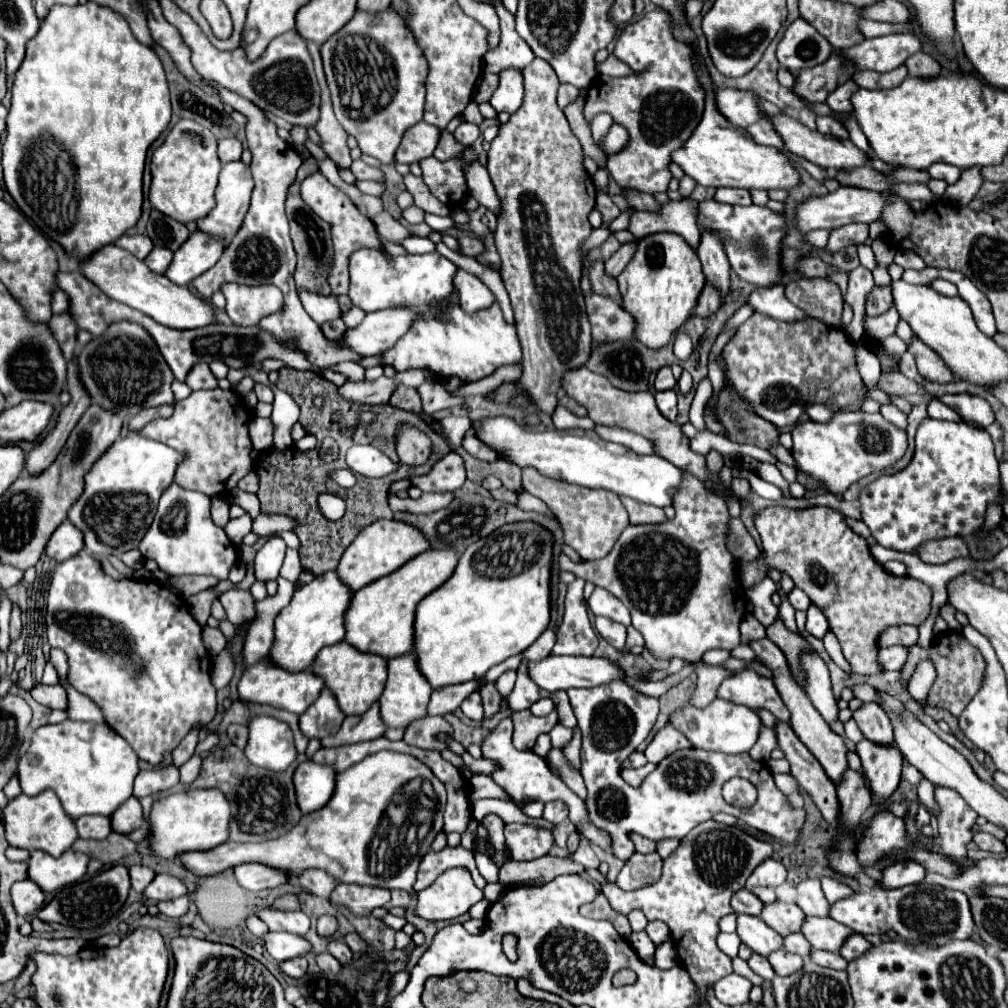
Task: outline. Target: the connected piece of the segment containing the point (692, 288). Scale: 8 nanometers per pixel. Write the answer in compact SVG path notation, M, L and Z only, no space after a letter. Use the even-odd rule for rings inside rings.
M656 232L656 234L642 238L634 260L618 276L618 288L620 288L620 296L622 296L620 306L628 314L632 314L632 318L636 322L636 330L632 336L638 342L644 342L644 346L648 346L650 350L660 350L660 348L668 346L672 340L672 334L676 334L678 328L692 316L692 310L698 302L698 296L700 296L704 284L706 284L706 278L702 274L698 254L684 242L684 238L680 238L678 234L672 234L672 232Z

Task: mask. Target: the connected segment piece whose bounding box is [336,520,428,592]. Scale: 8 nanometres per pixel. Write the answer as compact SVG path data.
M376 520L372 522L372 526L366 526L356 536L356 540L348 546L336 572L340 574L342 582L356 592L366 584L398 570L402 564L406 564L410 558L418 556L424 550L428 550L428 540L414 526L408 526L406 522L398 522L398 520Z

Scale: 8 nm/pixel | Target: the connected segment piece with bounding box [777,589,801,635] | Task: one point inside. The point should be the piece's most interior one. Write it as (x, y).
(786, 612)

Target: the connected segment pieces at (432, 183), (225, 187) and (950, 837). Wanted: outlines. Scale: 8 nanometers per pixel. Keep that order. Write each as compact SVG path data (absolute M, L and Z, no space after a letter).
M430 156L420 162L420 168L424 172L424 184L442 204L446 204L448 208L458 208L464 202L464 198L468 196L464 162L460 162L458 158L440 162Z
M242 160L224 164L216 188L216 206L208 216L198 220L198 230L230 242L248 212L252 188L252 172Z
M936 786L936 802L942 808L938 818L940 850L956 864L966 864L966 844L972 840L970 828L976 822L976 812L964 802L960 794L950 788Z

